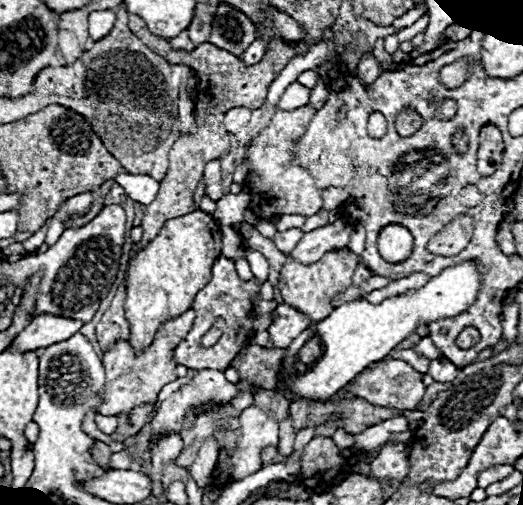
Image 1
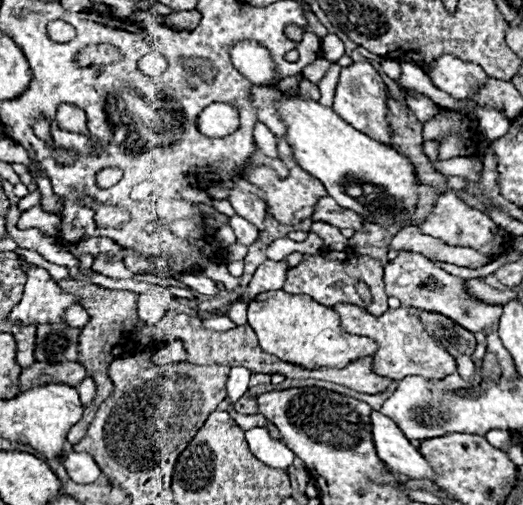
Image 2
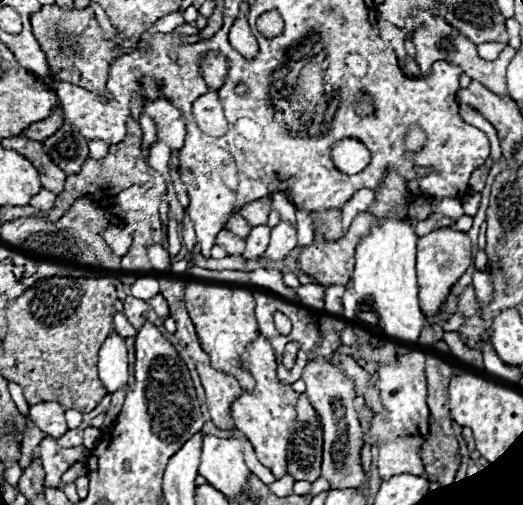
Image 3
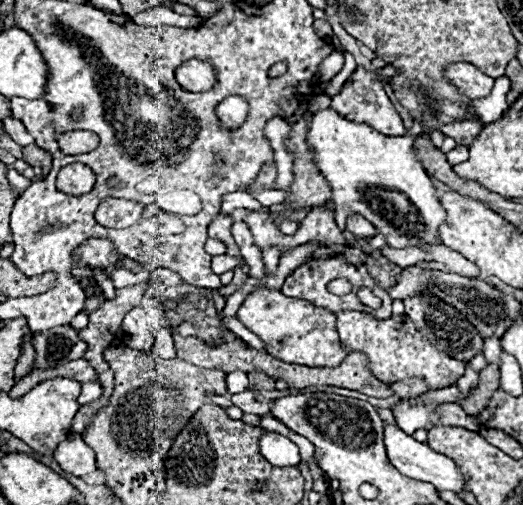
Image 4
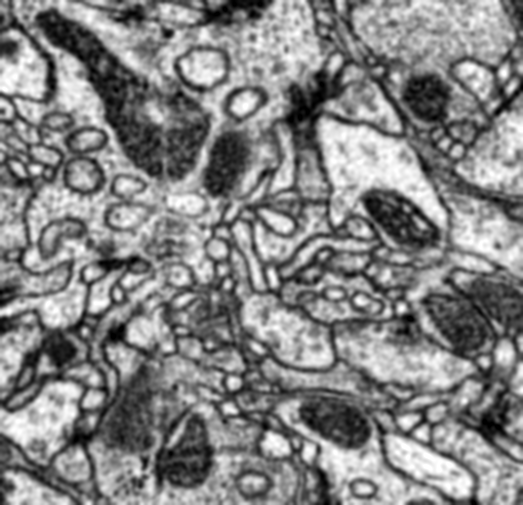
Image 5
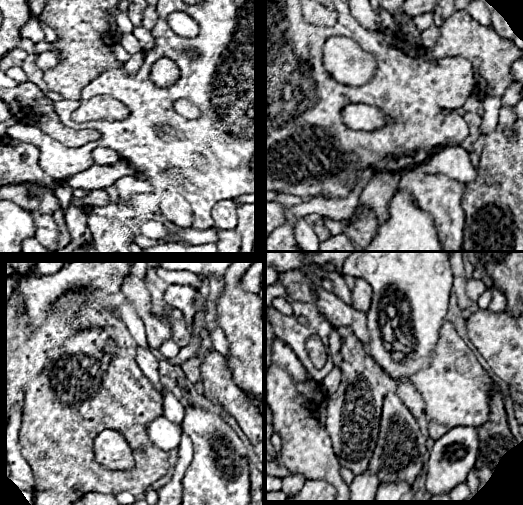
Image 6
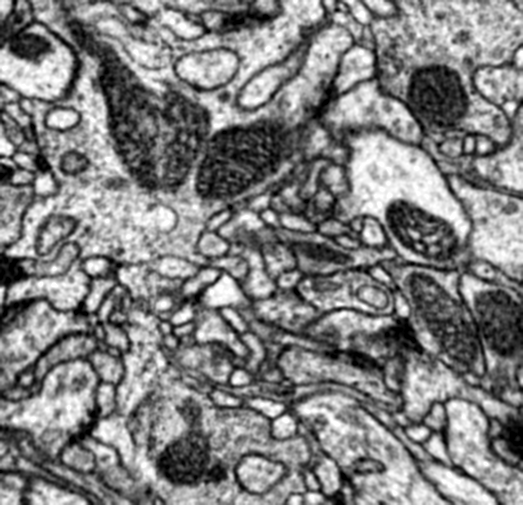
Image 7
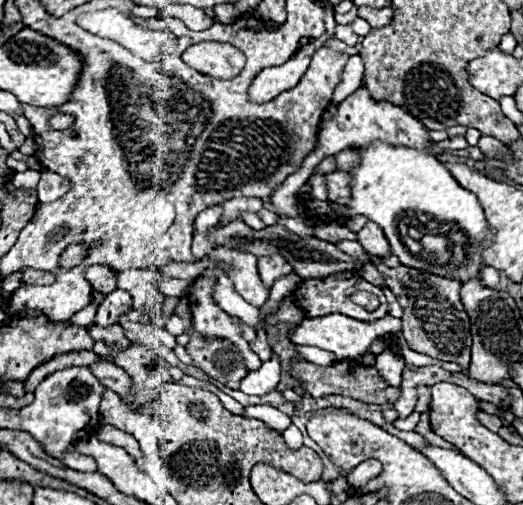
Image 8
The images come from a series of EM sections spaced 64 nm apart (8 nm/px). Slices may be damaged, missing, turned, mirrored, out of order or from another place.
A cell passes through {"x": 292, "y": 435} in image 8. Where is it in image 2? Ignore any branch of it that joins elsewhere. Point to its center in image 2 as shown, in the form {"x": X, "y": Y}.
{"x": 274, "y": 453}

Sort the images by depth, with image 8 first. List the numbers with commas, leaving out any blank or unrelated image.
8, 7, 6, 5, 4, 3, 2, 1

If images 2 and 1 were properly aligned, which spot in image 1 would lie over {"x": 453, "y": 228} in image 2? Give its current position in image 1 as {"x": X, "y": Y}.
{"x": 241, "y": 443}

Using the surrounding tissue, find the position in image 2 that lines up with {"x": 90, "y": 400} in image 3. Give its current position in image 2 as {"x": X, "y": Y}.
{"x": 284, "y": 486}

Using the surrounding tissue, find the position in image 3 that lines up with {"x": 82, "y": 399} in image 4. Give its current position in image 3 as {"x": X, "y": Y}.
{"x": 34, "y": 202}

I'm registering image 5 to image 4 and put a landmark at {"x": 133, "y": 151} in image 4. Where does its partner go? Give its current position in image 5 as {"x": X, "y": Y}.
{"x": 140, "y": 152}

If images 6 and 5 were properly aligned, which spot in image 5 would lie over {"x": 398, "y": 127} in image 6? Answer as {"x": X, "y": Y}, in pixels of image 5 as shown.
{"x": 285, "y": 82}

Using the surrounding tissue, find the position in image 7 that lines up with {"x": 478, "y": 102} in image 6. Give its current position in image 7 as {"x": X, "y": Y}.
{"x": 333, "y": 2}

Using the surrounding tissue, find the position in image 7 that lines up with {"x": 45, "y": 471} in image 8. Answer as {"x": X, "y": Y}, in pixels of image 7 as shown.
{"x": 46, "y": 469}

